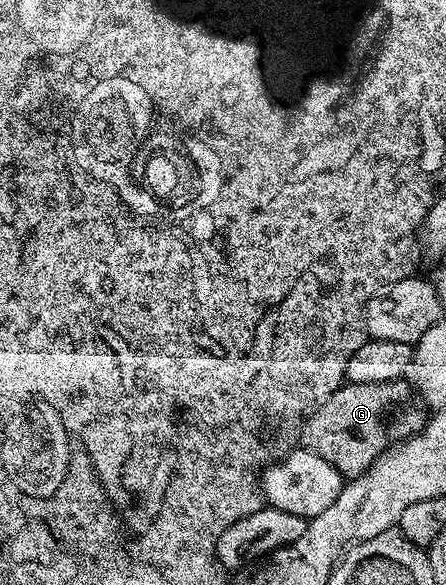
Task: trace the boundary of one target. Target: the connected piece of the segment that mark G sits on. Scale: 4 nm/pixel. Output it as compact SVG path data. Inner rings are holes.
M408 381L383 384L349 382L304 419L299 431L304 449L315 452L346 479L357 478L385 450L425 429L427 407Z

